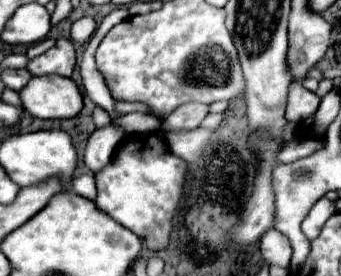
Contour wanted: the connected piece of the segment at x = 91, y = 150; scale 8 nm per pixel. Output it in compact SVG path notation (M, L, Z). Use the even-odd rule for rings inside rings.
M114 123L100 127L90 135L84 161L92 169L92 173L100 171L104 165L110 163L110 159L116 151L116 145L122 141L122 137L124 137L124 129Z

